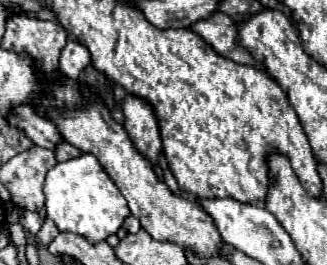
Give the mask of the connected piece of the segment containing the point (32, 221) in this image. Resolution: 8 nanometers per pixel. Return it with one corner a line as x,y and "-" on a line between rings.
25,211
21,223
23,223
25,231
29,231
31,235
35,235
35,233
39,231
39,227
41,227
41,217
39,217
39,213
35,213
35,211

